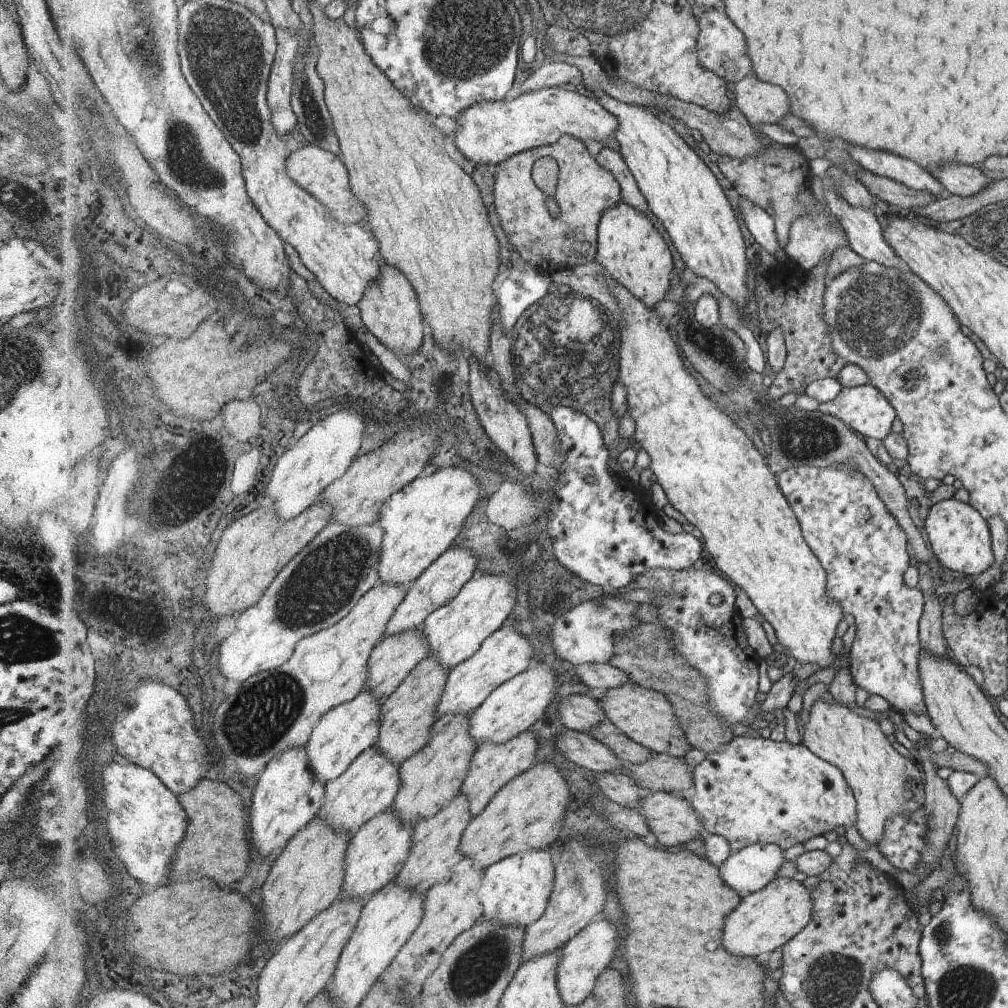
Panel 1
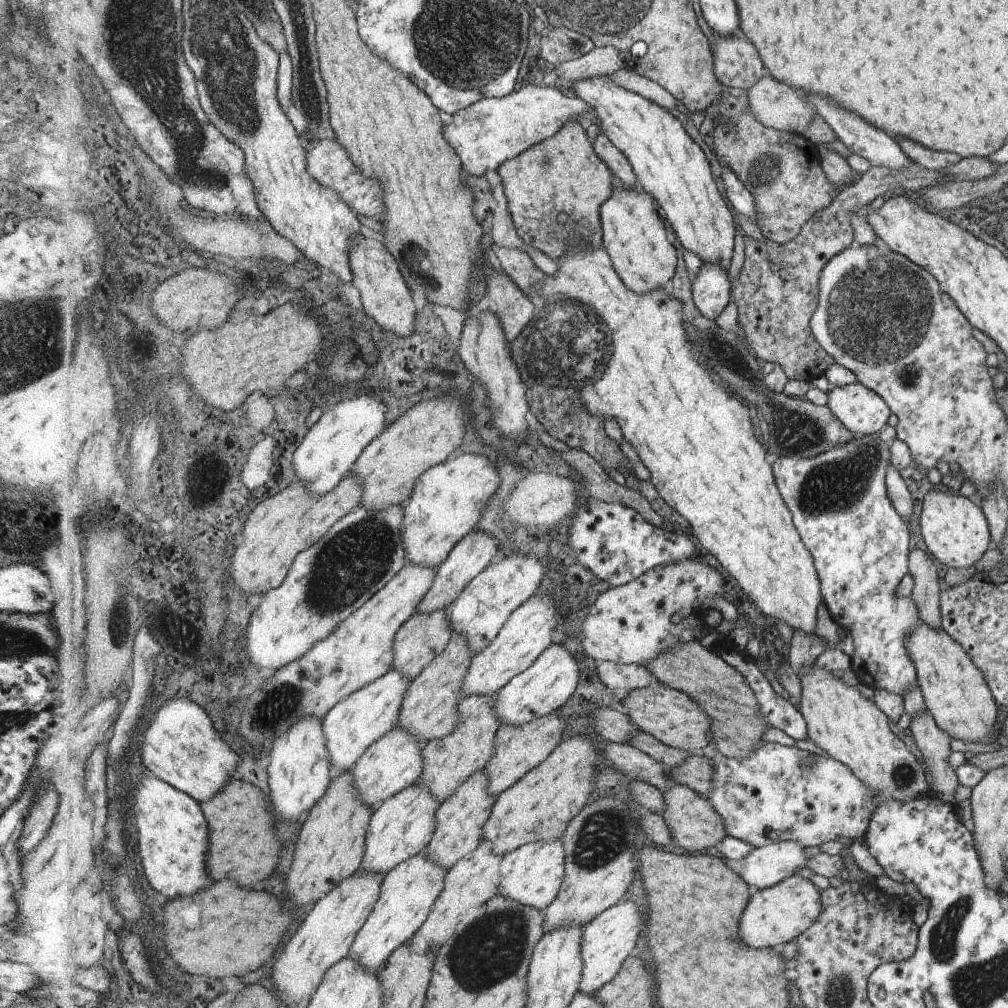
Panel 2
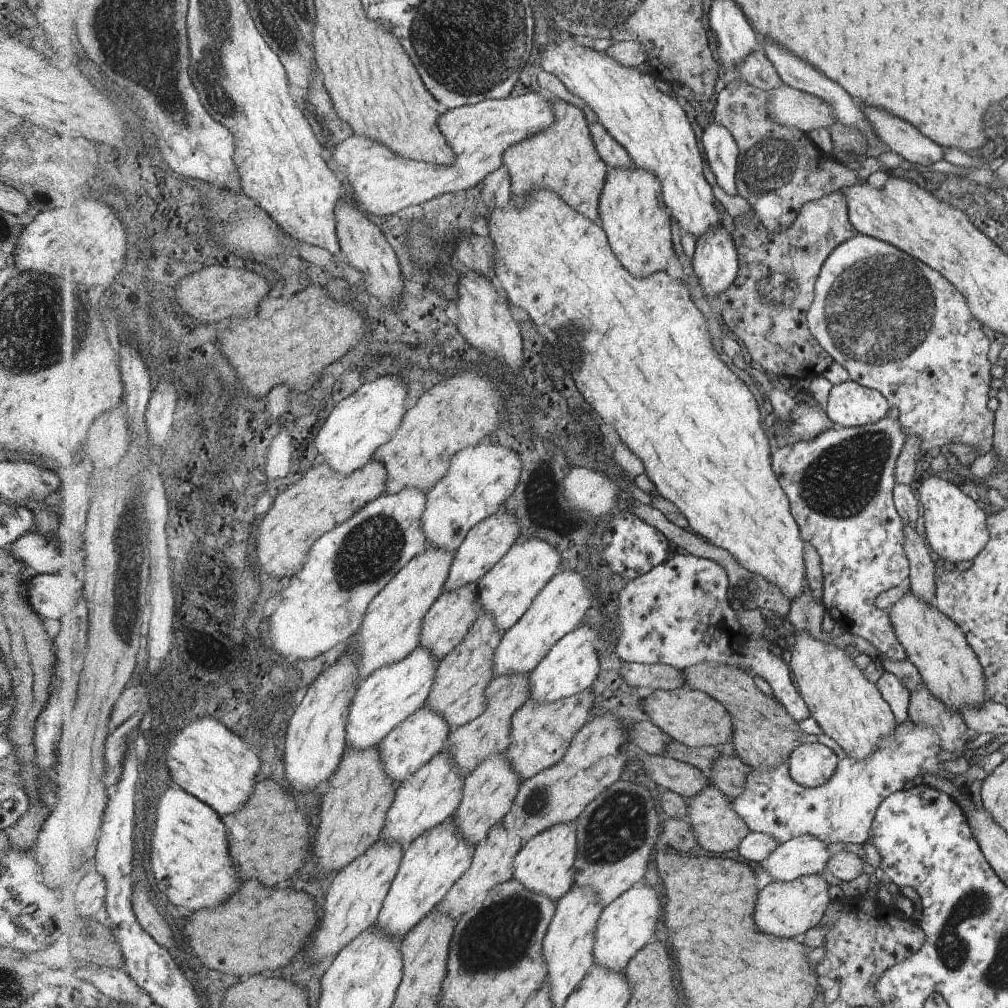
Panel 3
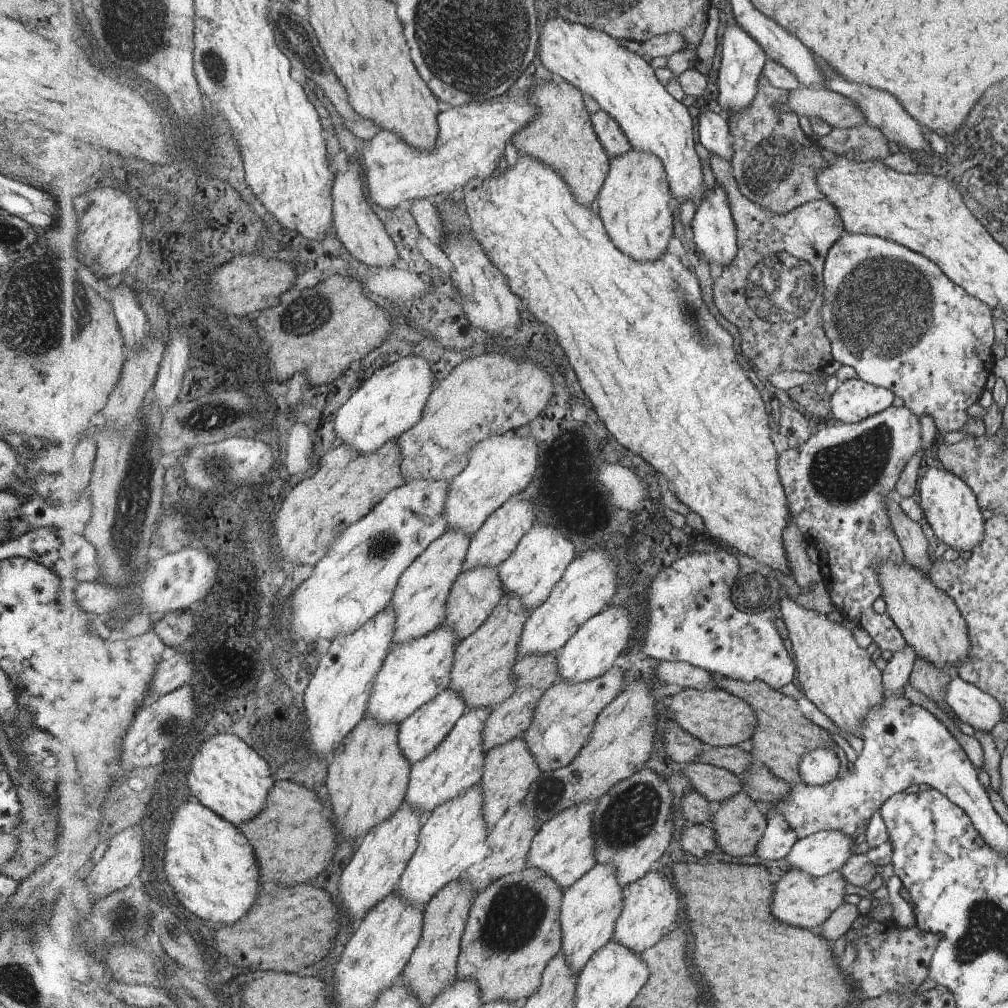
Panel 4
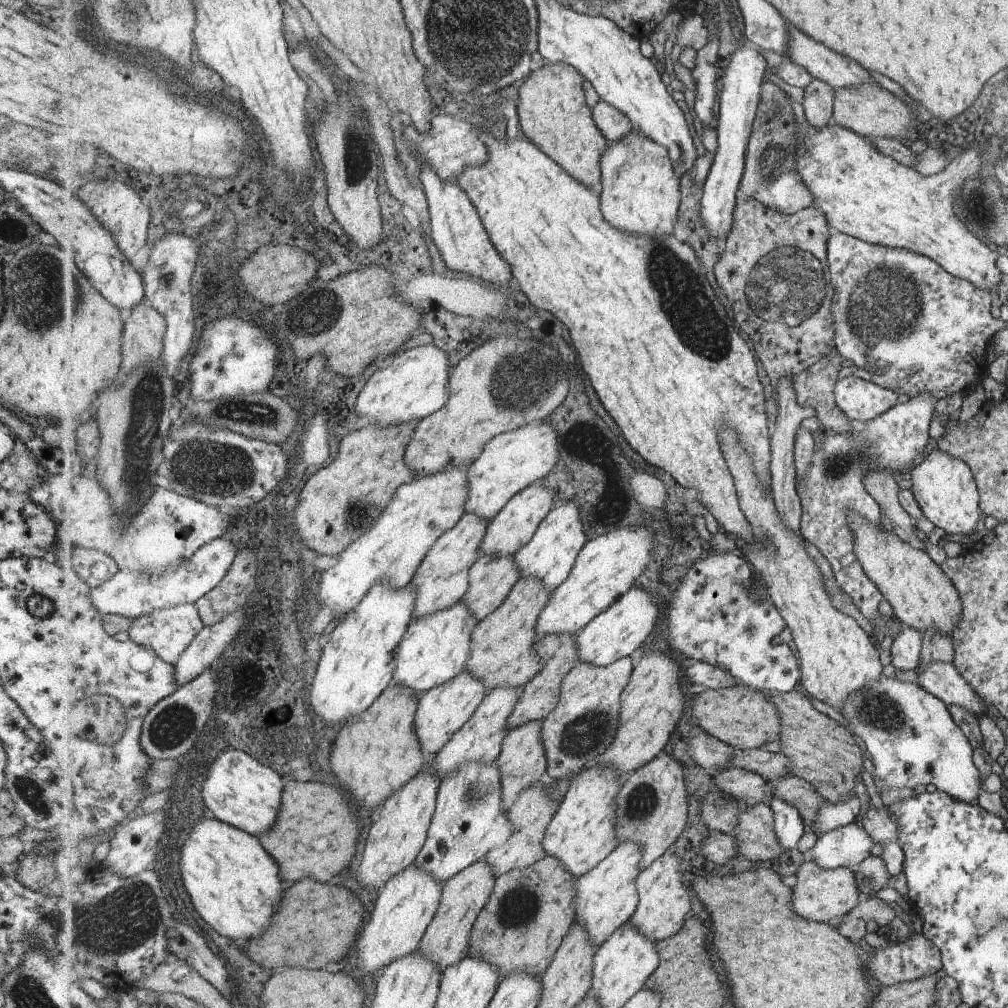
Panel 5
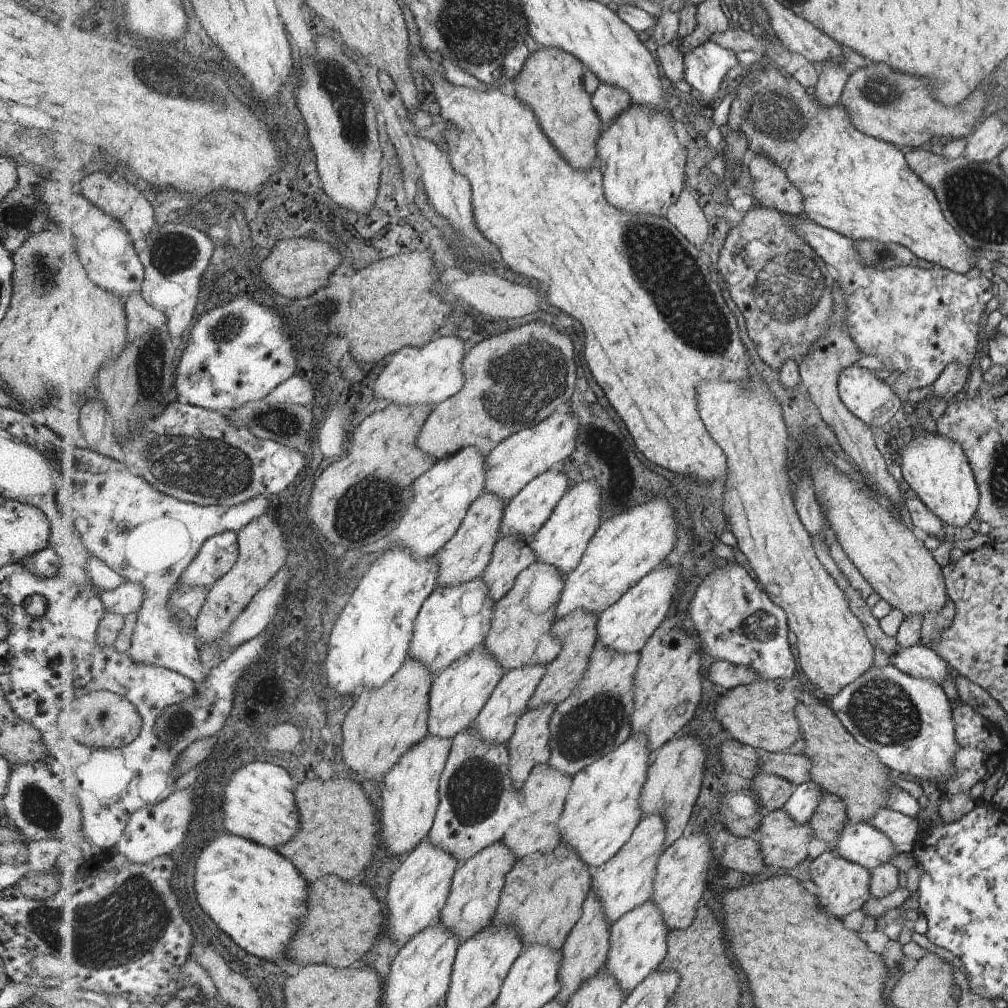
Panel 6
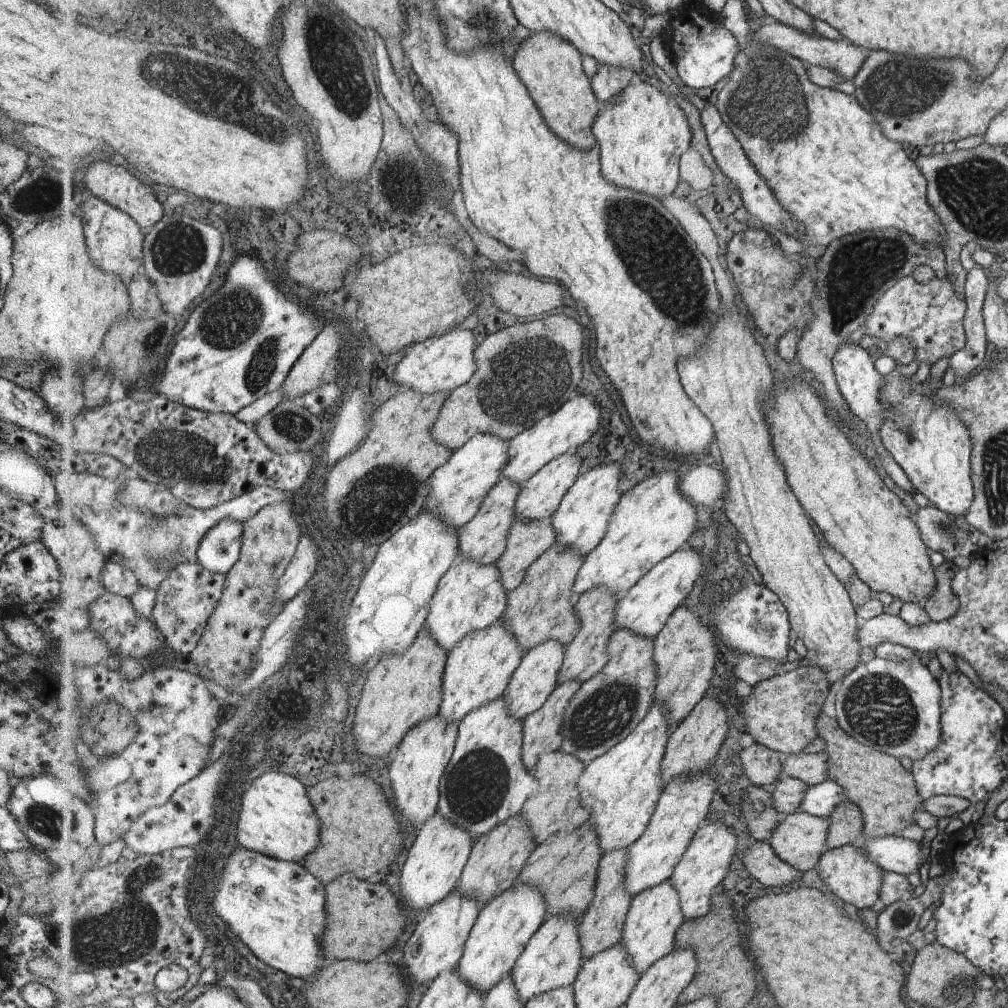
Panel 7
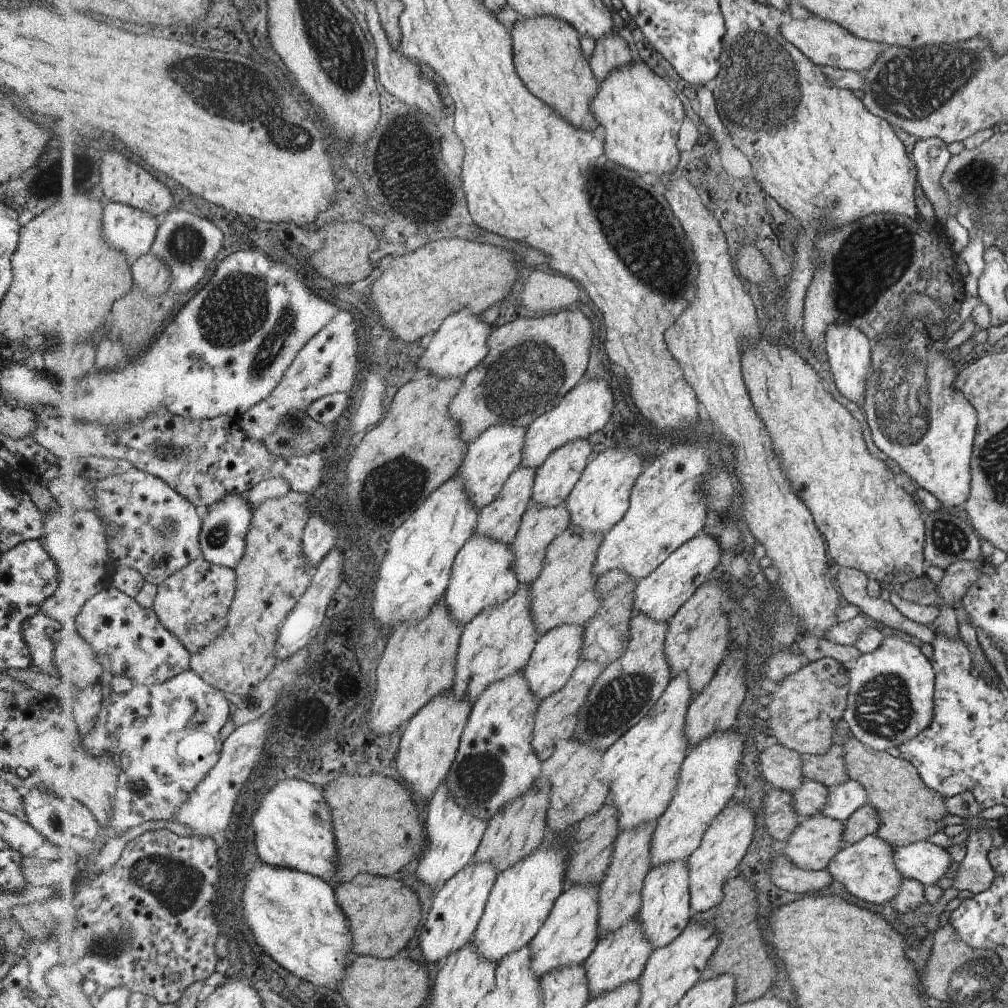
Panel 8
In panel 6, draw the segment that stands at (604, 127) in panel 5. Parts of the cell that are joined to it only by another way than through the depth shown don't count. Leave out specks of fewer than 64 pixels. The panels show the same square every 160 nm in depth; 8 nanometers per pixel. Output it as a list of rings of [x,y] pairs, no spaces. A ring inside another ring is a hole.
[[[600,83],[592,94],[592,101],[605,126],[613,123],[622,112],[629,110],[633,100],[631,93],[620,86]]]

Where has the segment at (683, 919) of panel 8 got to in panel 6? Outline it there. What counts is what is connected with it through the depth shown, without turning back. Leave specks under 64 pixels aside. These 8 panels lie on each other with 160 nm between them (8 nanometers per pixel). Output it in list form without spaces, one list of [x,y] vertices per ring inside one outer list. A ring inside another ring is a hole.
[[[653,899],[616,920],[612,926],[612,947],[606,966],[620,980],[627,994],[630,995],[653,971],[660,968],[668,955],[670,931],[662,908]]]

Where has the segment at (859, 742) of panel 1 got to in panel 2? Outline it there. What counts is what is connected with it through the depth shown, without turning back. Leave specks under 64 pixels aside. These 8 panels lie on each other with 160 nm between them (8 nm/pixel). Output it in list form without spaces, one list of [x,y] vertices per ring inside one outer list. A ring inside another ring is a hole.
[[[809,667],[802,672],[800,680],[802,686],[800,710],[808,724],[807,739],[834,759],[844,762],[865,784],[868,784],[878,798],[878,806],[889,799],[906,801],[925,794],[927,782],[921,766],[917,764],[913,754],[907,750],[909,740],[903,741],[891,730],[889,716],[874,700],[871,701],[867,696],[863,696],[863,692],[858,687],[846,683],[826,668]]]

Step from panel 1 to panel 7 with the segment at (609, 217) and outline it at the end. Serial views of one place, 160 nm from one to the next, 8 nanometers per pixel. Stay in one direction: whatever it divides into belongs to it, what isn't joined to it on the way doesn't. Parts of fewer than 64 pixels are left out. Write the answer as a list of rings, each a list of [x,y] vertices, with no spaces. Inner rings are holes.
[[[637,78],[625,91],[601,104],[598,118],[594,122],[594,133],[600,145],[603,176],[619,186],[645,192],[653,196],[671,196],[679,186],[679,158],[689,148],[691,130],[685,112],[677,106],[678,98],[667,96],[659,88]]]

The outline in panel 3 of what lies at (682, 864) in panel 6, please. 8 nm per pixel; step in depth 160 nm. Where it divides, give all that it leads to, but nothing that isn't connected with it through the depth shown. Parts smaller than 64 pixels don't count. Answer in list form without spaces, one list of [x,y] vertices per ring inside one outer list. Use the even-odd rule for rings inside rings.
[[[644,882],[630,888],[614,903],[606,906],[596,934],[596,963],[618,971],[625,971],[631,959],[647,946],[647,942],[653,940],[661,906],[665,906],[664,896],[659,896],[659,892],[655,892],[653,886],[648,886]]]

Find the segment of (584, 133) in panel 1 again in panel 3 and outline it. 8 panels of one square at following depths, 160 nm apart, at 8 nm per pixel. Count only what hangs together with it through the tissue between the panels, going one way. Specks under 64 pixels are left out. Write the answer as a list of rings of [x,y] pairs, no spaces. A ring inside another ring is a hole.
[[[537,93],[487,99],[474,105],[447,109],[439,115],[439,130],[455,154],[452,165],[402,157],[387,145],[357,134],[340,142],[331,156],[348,179],[359,207],[377,216],[389,216],[414,204],[424,206],[429,200],[443,196],[446,192],[469,192],[470,188],[503,166],[509,147],[545,131],[554,122],[552,99],[548,101]]]

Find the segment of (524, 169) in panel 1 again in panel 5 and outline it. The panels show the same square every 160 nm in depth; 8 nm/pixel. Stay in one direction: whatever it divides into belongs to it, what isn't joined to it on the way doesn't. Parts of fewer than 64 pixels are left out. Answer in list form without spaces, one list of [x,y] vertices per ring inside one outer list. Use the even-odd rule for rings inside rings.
[[[544,62],[526,77],[518,91],[519,130],[543,152],[562,165],[572,177],[588,187],[600,187],[602,156],[609,141],[595,122],[594,113],[585,102],[584,76],[572,64]]]

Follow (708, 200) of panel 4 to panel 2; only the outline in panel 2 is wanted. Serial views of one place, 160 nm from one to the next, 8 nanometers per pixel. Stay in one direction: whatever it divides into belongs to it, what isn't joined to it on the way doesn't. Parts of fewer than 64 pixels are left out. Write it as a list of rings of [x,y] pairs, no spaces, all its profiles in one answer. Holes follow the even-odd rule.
[[[703,263],[691,285],[696,308],[706,318],[719,318],[732,300],[732,286],[721,263]]]

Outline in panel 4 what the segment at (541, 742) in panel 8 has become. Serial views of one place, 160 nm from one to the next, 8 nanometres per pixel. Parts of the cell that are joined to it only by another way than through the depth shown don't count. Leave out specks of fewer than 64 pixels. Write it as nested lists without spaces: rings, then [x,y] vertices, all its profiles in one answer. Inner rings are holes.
[[[525,736],[513,739],[510,743],[495,747],[486,758],[486,771],[481,786],[484,790],[484,817],[490,830],[503,818],[510,808],[523,802],[535,780],[543,774],[542,768],[531,752]]]

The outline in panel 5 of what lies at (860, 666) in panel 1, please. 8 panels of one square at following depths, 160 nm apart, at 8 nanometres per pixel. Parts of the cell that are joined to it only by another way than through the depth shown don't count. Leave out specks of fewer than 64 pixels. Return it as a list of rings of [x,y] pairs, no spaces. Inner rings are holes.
[[[929,393],[915,395],[909,398],[906,403],[898,404],[879,418],[869,422],[859,424],[858,430],[853,430],[849,435],[837,435],[833,432],[822,431],[825,441],[819,452],[814,452],[813,466],[805,476],[805,481],[797,480],[797,488],[802,500],[804,510],[802,516],[802,536],[807,542],[812,542],[821,551],[821,554],[832,564],[834,575],[839,586],[853,598],[859,610],[869,619],[873,619],[883,634],[893,635],[896,639],[902,631],[903,626],[897,620],[897,617],[886,617],[879,612],[879,605],[882,603],[884,596],[879,587],[869,578],[868,574],[862,567],[861,561],[855,554],[854,549],[854,532],[850,527],[850,512],[860,512],[862,517],[868,518],[871,522],[877,523],[880,527],[883,511],[880,502],[866,489],[865,478],[875,469],[889,469],[893,474],[903,479],[911,462],[915,460],[917,454],[921,454],[927,444],[929,437],[927,430],[934,417],[933,408],[937,399]]]

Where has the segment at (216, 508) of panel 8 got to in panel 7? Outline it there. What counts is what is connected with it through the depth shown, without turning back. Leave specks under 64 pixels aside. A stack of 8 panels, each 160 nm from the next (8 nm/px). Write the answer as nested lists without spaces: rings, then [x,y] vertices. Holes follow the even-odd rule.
[[[223,519],[206,532],[195,559],[213,572],[227,574],[239,560],[243,533],[244,523]]]

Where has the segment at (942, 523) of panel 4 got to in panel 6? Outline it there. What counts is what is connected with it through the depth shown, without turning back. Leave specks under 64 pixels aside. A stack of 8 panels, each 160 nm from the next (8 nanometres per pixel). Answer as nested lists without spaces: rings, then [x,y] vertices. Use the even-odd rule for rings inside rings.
[[[914,433],[913,439],[906,444],[906,449],[901,450],[901,468],[907,486],[943,524],[962,527],[978,510],[973,469],[962,445],[957,441],[937,433]]]

